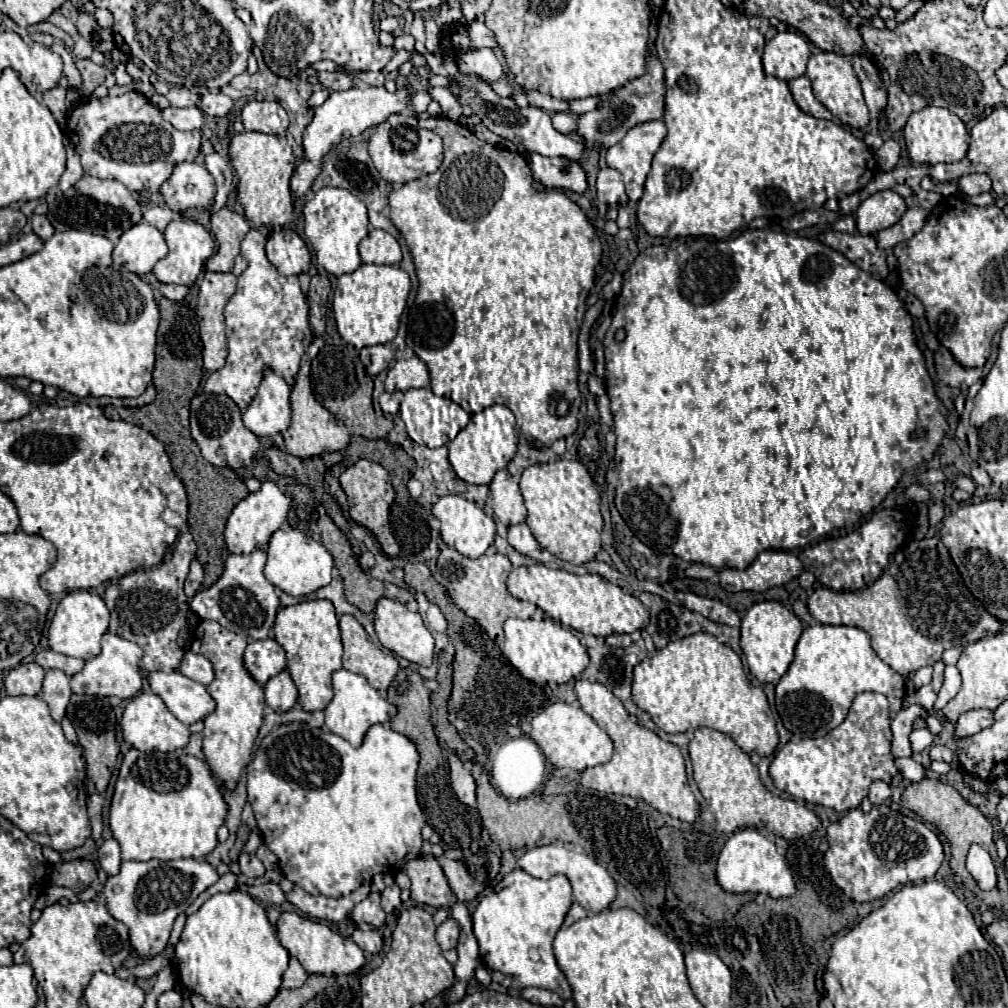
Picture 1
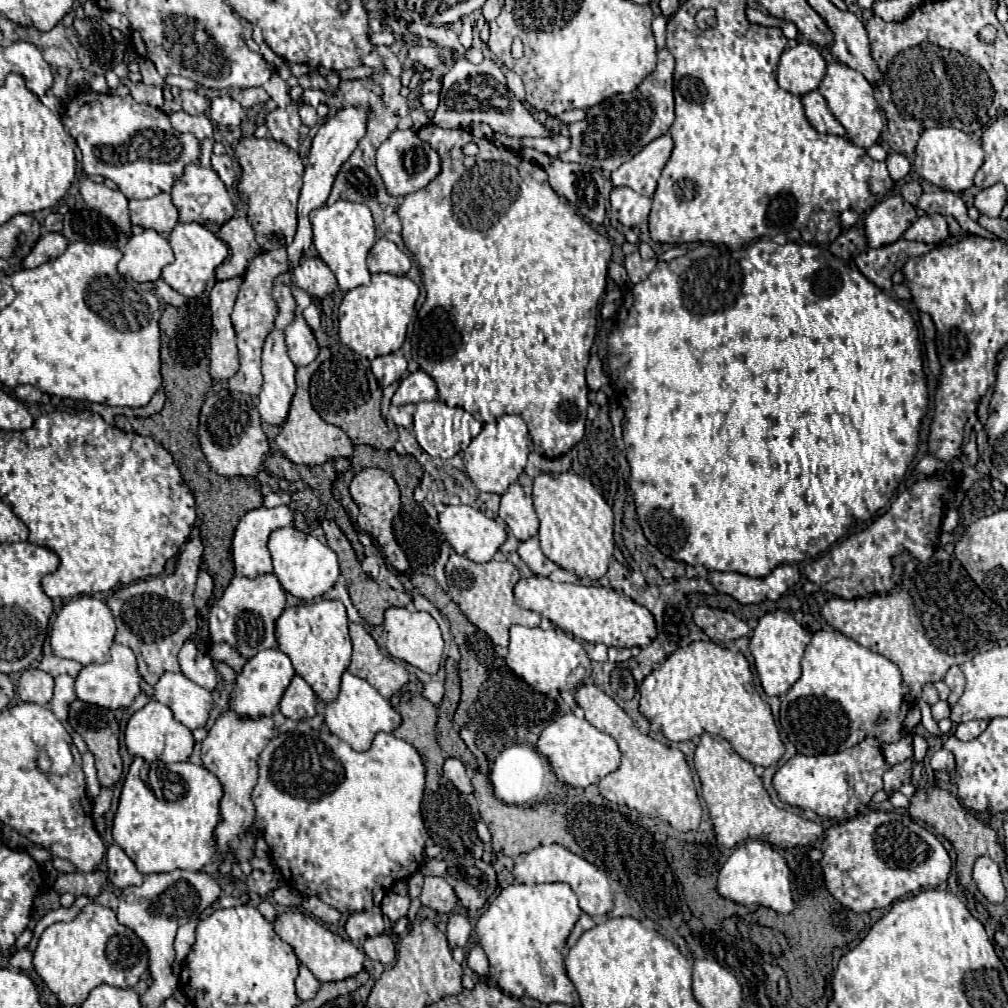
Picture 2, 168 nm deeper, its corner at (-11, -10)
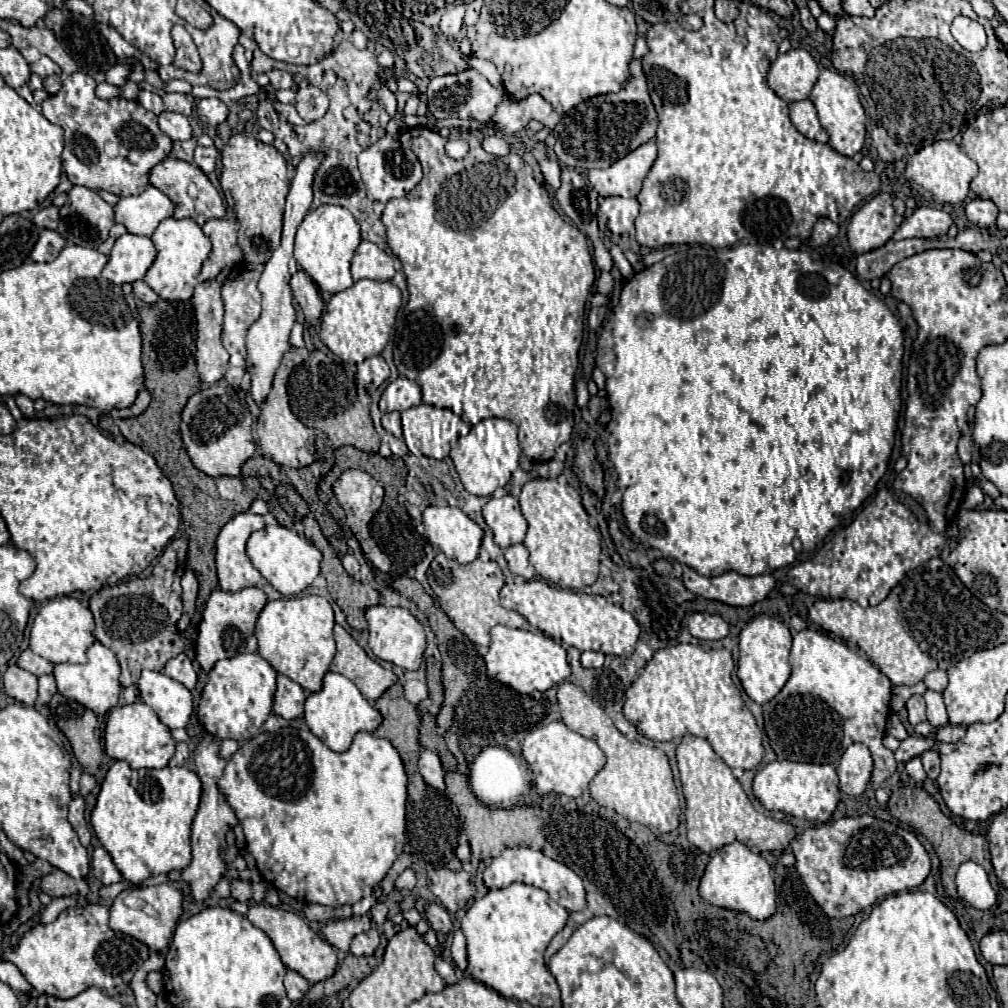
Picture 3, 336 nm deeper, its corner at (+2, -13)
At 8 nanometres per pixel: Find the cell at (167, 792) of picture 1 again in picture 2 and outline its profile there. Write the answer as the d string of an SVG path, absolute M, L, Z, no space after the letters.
M135 757L113 819L113 839L143 875L173 869L199 871L209 865L217 853L215 829L221 823L221 797L223 787L219 779L203 765L189 761L145 761L143 757Z

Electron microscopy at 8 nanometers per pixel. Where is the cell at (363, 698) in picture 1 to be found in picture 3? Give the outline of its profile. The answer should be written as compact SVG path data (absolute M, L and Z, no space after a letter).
M328 672L324 676L322 682L322 690L320 692L312 692L306 698L306 706L304 706L304 720L310 728L310 732L314 736L318 736L330 750L334 752L346 752L352 744L352 738L356 736L356 732L374 732L380 722L382 716L380 712L360 694L360 690L356 688L356 684L352 680L348 680L342 674L334 674Z

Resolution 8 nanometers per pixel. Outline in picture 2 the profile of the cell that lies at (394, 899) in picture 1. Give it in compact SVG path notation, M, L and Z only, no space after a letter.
M389 891L385 897L383 897L383 903L381 903L381 911L389 917L389 921L399 921L401 917L407 915L407 909L409 909L409 895L397 895L393 891Z

